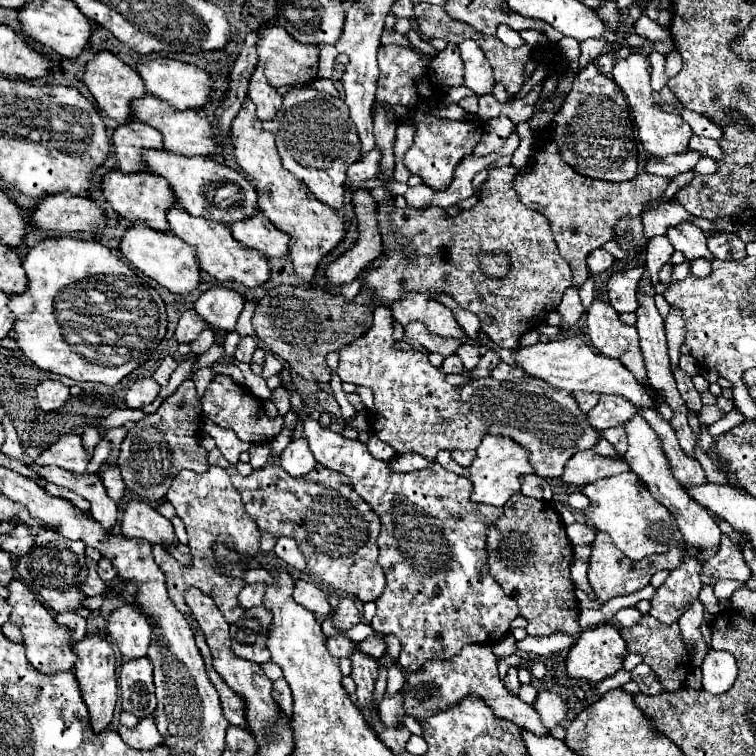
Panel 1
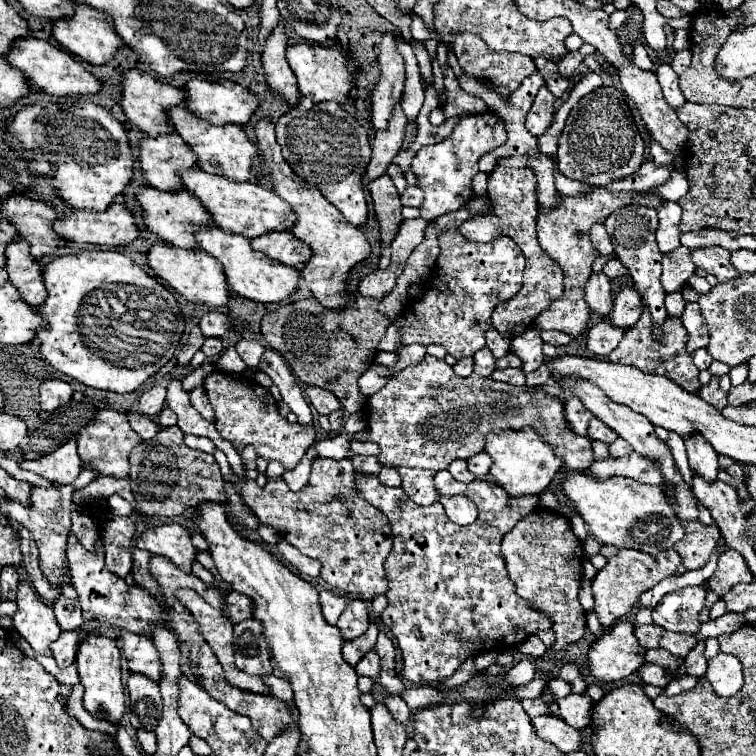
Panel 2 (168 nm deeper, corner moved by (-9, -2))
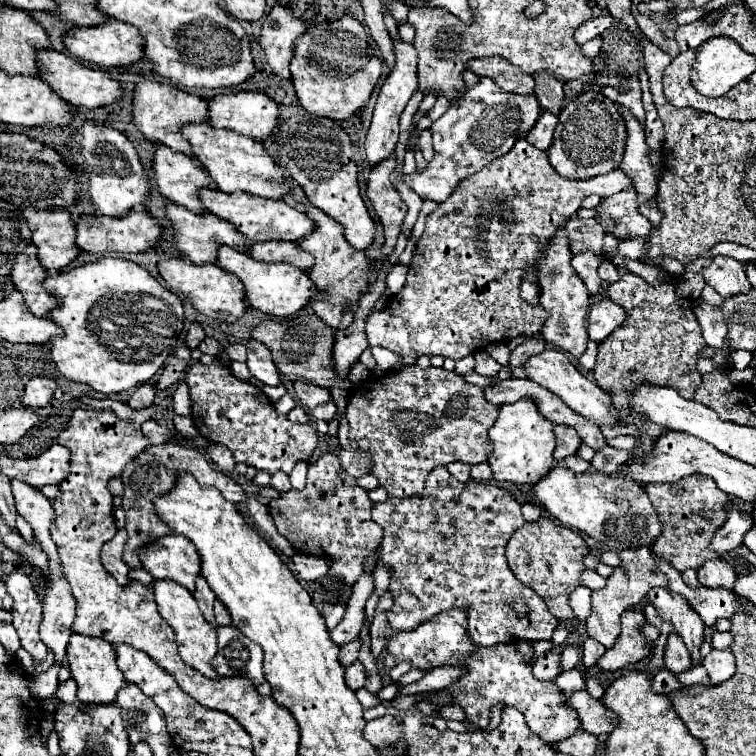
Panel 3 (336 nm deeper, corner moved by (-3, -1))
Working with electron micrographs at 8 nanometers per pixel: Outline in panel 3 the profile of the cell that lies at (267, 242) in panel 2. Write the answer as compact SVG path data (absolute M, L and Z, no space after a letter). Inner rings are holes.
M268 241L268 243L254 243L250 247L250 257L256 261L282 261L290 263L298 269L308 269L314 265L314 257L308 251L302 251L296 243L292 241Z

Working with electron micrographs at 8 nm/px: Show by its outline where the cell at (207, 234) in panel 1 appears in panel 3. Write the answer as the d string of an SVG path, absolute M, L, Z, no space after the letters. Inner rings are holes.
M220 245L218 249L218 265L228 273L234 273L246 289L246 299L254 309L260 309L268 315L288 317L302 309L312 297L316 297L314 283L308 279L306 271L288 265L288 263L262 263L254 261L248 253L242 253L230 245Z

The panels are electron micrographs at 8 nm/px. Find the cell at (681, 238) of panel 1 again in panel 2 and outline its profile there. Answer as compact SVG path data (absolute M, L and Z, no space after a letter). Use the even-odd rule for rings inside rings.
M720 246L698 248L692 252L692 260L696 268L704 268L708 274L714 274L718 282L728 282L740 276L736 268L730 264L730 252Z

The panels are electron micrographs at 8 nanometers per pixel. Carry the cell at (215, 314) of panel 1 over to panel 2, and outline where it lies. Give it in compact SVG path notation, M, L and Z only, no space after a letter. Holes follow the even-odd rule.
M210 312L210 314L204 314L202 320L200 320L200 330L206 338L220 338L226 334L226 330L230 328L230 318L226 314L218 314L218 312Z

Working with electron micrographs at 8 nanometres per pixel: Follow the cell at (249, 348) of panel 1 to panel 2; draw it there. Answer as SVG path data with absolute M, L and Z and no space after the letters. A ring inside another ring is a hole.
M240 340L238 344L236 344L236 350L238 350L238 354L240 354L240 358L250 366L250 368L254 368L258 362L260 362L260 356L262 356L262 352L264 352L264 346L258 342L258 340Z

